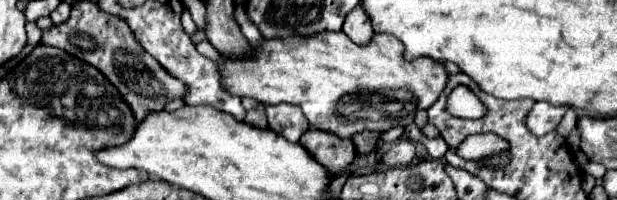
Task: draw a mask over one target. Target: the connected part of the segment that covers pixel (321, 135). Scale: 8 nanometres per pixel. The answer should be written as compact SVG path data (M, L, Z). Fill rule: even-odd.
M308 130L302 134L300 144L308 150L308 154L322 164L330 176L336 176L344 170L354 160L354 144L352 140L340 140L338 136L332 136L330 132L320 132L320 130Z

